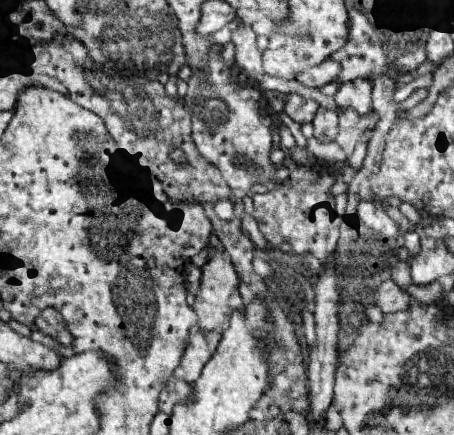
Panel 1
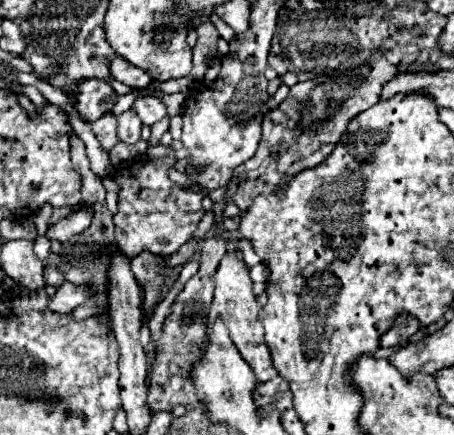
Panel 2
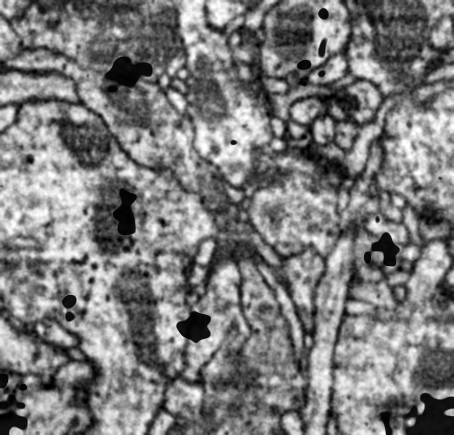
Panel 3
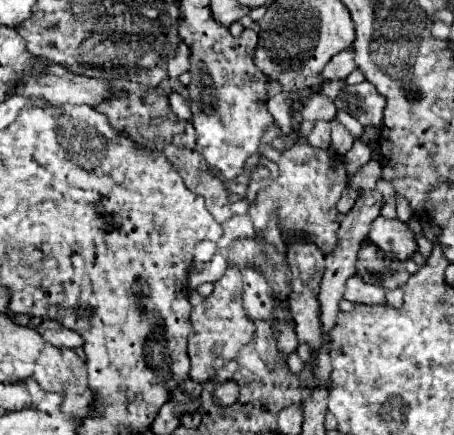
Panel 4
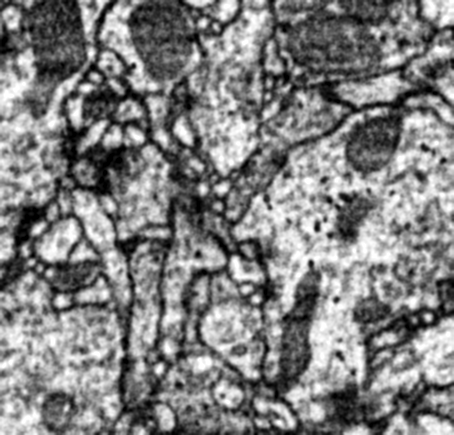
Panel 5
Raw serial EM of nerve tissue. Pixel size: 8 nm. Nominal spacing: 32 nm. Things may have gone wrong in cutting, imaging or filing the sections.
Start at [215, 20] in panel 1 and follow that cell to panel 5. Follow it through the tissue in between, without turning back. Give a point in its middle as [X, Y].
[223, 12]

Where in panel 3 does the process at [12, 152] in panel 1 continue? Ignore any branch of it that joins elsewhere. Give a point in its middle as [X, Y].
[80, 234]

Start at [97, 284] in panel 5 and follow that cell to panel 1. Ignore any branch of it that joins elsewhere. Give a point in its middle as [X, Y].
[390, 297]

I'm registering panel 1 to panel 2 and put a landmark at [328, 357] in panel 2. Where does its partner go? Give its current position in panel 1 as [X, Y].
[125, 357]

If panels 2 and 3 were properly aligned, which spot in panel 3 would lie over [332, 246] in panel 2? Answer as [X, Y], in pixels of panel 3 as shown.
[121, 246]

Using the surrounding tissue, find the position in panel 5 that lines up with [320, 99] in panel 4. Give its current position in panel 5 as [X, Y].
[133, 99]

